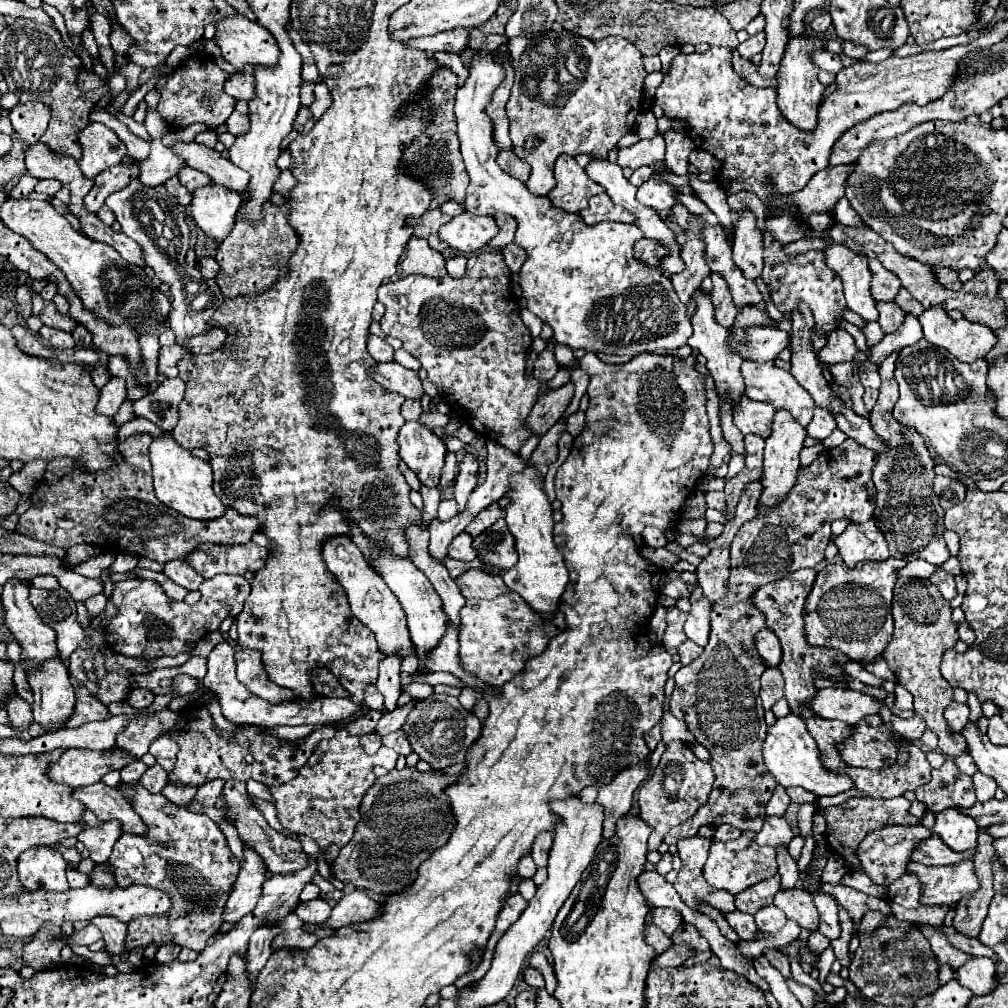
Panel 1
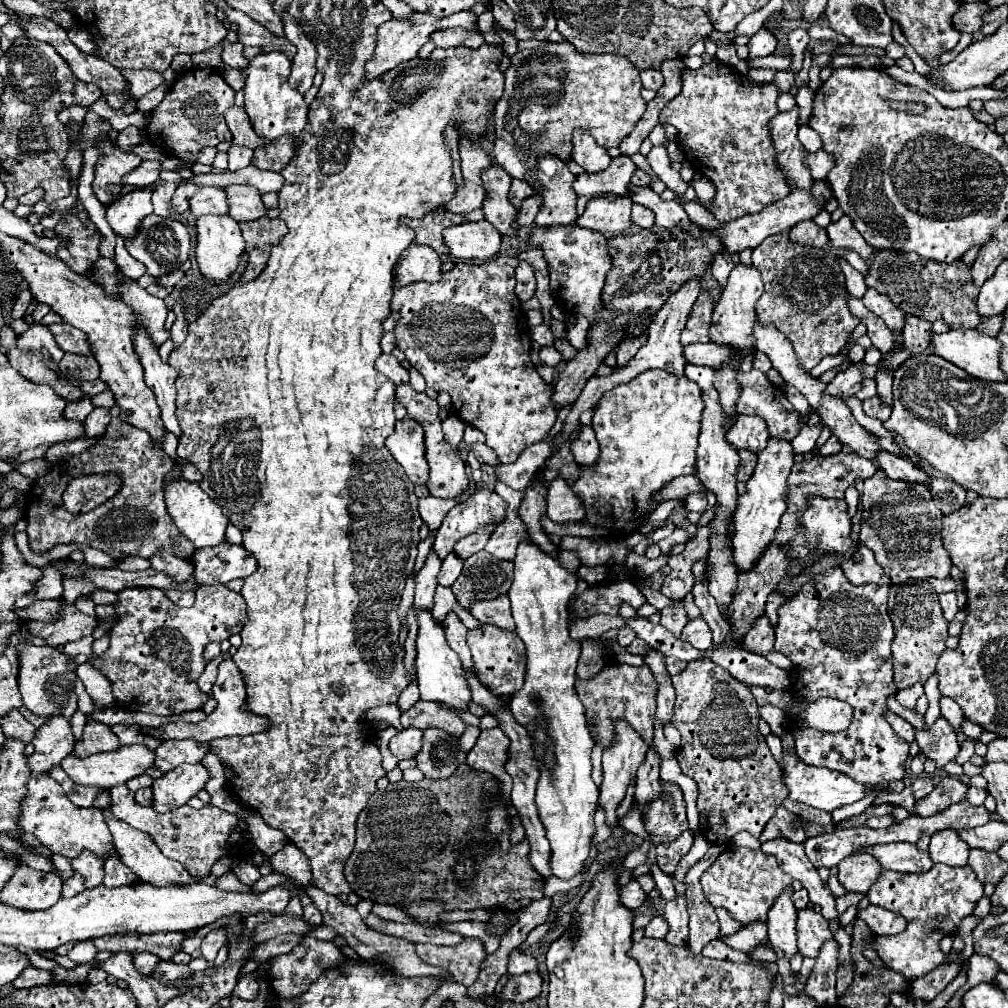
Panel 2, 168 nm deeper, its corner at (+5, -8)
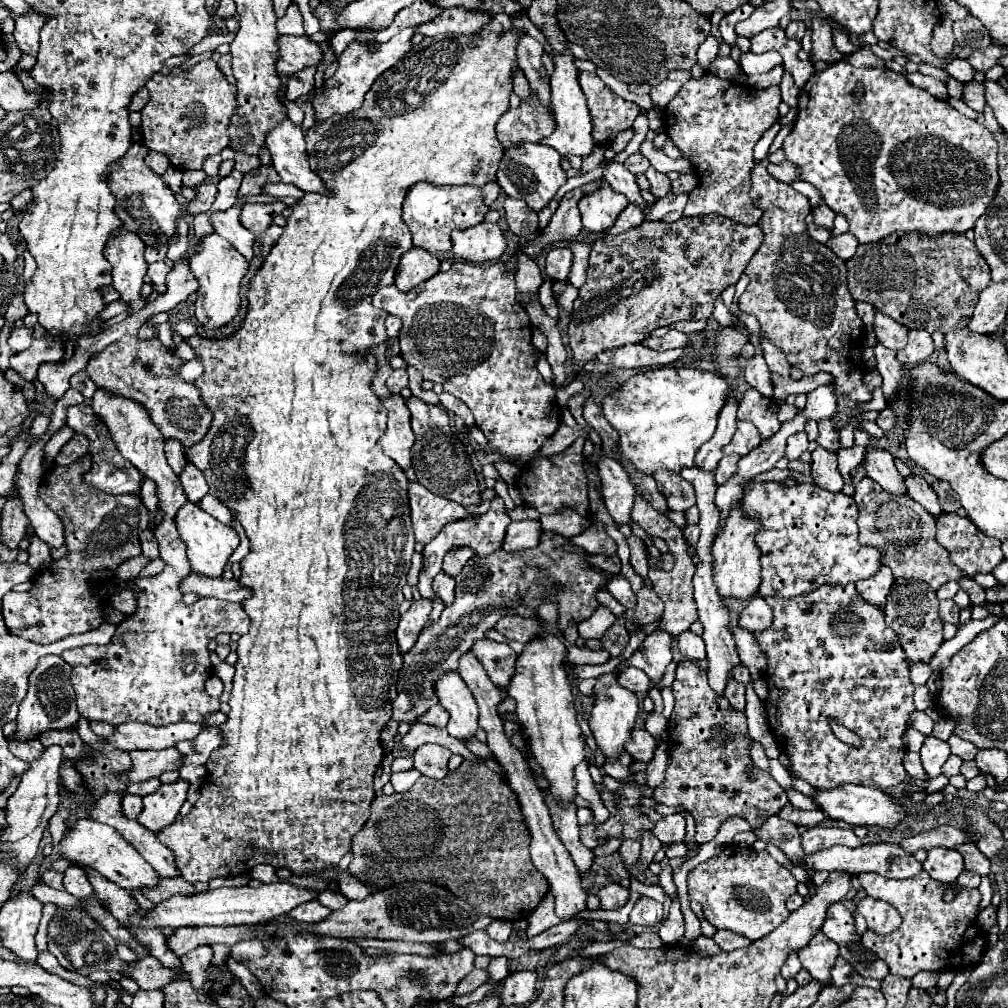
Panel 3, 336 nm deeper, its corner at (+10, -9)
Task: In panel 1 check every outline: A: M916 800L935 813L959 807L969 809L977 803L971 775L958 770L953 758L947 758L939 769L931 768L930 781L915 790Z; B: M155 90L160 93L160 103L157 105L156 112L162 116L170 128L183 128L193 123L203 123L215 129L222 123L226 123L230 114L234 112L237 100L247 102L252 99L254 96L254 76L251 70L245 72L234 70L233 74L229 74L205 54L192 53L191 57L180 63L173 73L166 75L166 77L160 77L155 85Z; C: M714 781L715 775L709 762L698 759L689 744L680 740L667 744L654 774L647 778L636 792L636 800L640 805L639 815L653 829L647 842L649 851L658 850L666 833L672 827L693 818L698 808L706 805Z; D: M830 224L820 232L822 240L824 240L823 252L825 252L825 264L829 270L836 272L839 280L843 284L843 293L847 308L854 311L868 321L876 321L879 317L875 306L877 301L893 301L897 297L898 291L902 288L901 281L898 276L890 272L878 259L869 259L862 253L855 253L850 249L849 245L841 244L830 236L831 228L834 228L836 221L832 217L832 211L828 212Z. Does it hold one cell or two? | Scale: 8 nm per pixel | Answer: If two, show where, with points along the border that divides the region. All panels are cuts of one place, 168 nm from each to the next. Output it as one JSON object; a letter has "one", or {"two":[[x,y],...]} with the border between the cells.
{"A":"one","B":{"two":[[229,74],[222,88],[236,100]]},"C":"one","D":{"two":[[869,259],[867,263],[870,273],[869,291],[875,301]]}}

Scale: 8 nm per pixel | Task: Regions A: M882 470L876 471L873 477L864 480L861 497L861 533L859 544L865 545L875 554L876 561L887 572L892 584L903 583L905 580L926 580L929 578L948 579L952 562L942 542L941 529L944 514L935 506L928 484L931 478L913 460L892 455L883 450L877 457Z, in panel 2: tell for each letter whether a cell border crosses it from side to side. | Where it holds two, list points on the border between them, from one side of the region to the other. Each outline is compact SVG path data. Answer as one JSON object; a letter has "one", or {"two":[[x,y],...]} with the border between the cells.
{"A":{"two":[[881,470],[890,478],[910,483],[920,482],[927,484]]}}

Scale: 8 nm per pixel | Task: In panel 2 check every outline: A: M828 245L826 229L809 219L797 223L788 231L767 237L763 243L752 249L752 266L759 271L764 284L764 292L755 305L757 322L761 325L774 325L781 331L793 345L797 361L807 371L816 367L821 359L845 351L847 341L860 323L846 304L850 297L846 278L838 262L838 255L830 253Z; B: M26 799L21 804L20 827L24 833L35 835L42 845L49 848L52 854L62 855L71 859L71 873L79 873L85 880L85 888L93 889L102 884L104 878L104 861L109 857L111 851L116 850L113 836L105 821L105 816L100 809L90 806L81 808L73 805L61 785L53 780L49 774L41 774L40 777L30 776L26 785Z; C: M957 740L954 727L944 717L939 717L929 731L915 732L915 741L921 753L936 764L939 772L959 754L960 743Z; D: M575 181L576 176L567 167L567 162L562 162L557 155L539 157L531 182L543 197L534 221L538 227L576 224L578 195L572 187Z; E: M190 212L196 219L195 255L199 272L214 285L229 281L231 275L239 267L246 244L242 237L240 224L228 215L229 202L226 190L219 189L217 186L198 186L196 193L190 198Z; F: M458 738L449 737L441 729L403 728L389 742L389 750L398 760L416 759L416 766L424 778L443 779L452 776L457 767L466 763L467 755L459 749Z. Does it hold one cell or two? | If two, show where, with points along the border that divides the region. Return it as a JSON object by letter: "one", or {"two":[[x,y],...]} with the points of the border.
{"A":{"two":[[790,230],[789,236],[800,244],[826,247]]},"B":{"two":[[72,860],[80,852],[86,850],[94,853],[103,862]]},"C":"one","D":"one","E":{"two":[[227,214],[207,214],[196,219]]},"F":{"two":[[424,730],[421,737],[421,745],[415,757]]}}

